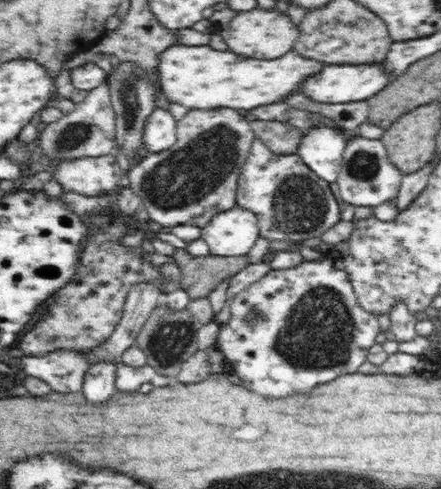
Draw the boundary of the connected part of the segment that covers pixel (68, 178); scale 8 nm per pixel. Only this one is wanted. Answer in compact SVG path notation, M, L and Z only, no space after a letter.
M112 153L100 157L62 158L54 179L64 187L62 191L98 196L100 191L110 191L122 182L122 167Z

